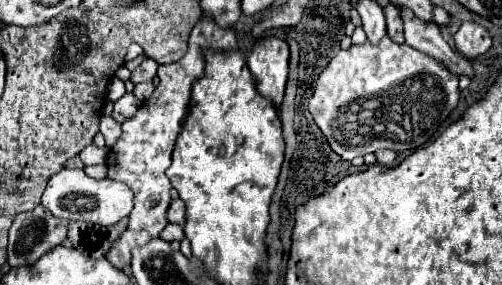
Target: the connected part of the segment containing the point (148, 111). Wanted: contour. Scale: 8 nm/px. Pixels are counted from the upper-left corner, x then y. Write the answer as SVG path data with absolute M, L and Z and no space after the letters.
M209 17L199 19L199 23L193 27L193 31L189 35L189 49L183 55L183 59L179 59L177 63L171 63L171 65L159 65L159 71L157 71L159 85L155 87L153 95L147 101L143 101L143 105L137 109L137 113L133 117L125 119L125 123L121 125L123 133L109 151L109 157L107 157L109 177L129 185L135 195L133 197L135 205L129 215L129 227L113 243L111 251L107 253L107 259L119 269L125 269L131 265L131 249L135 249L137 245L143 245L143 243L147 245L147 241L159 237L163 227L169 223L165 213L171 203L171 197L169 197L171 181L167 179L165 169L171 165L173 145L177 141L181 123L189 109L189 101L191 101L189 97L191 97L193 83L199 81L199 77L203 77L203 73L205 73L205 53L203 51L213 51L213 53L229 51L229 49L219 49L219 47L211 45L211 41L209 41L209 37L221 37L221 33L225 33L225 31L221 31L213 19L209 19Z

